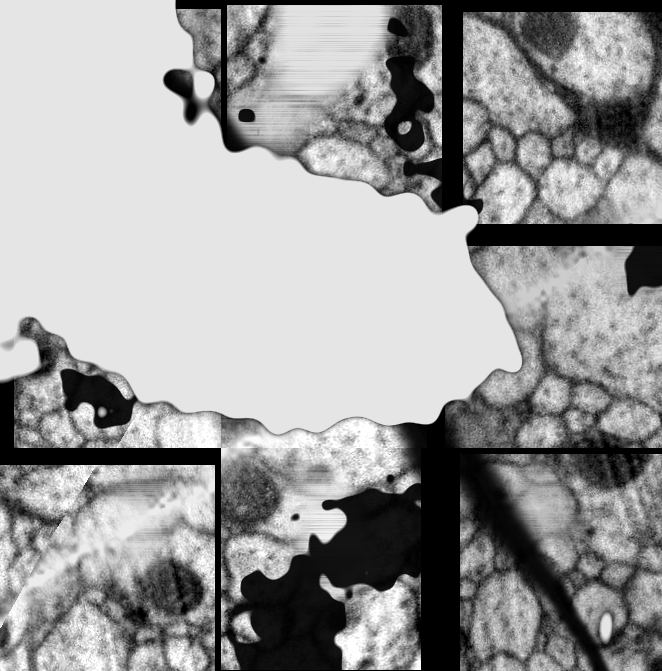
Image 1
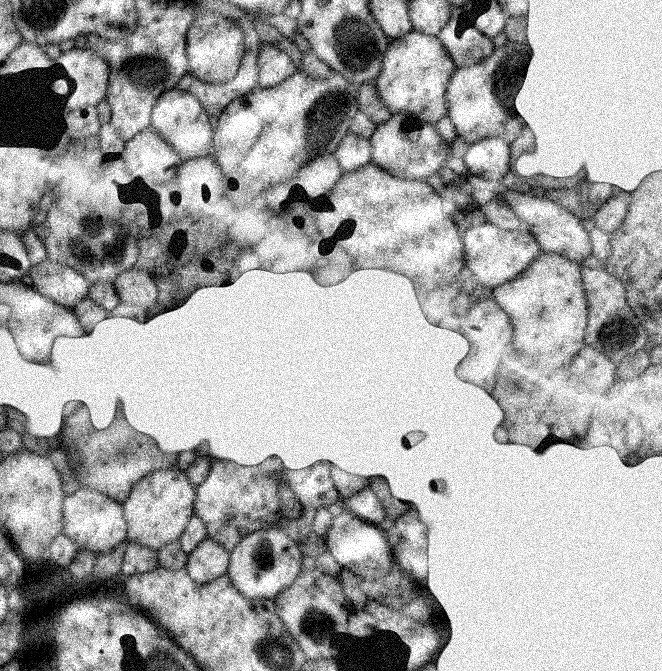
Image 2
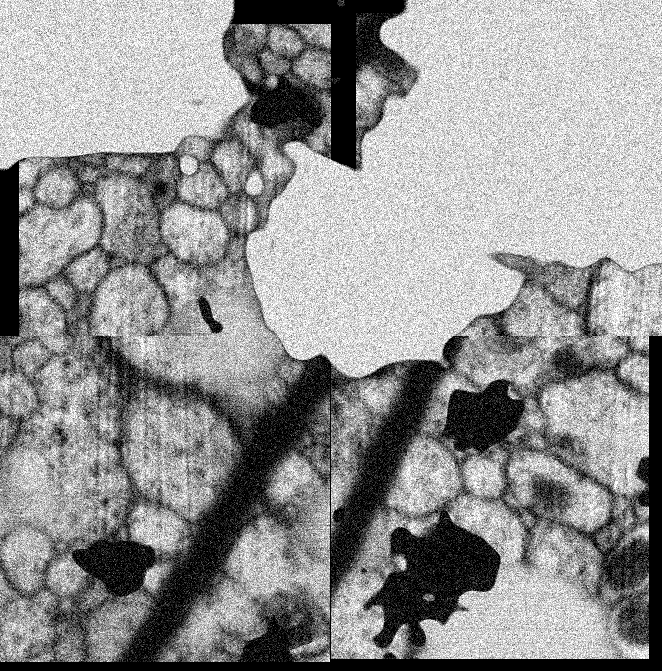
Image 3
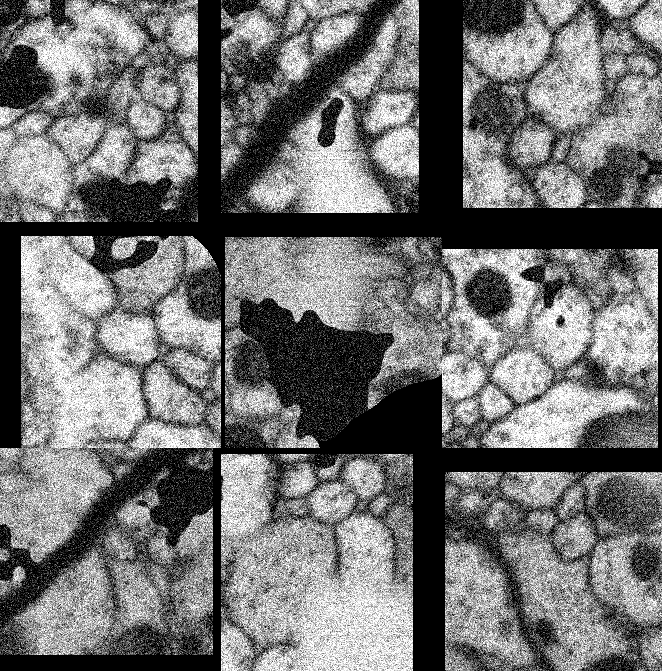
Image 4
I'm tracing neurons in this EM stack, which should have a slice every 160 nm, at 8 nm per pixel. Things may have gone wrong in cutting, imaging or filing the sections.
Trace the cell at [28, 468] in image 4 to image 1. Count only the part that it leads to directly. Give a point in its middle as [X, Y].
[245, 495]

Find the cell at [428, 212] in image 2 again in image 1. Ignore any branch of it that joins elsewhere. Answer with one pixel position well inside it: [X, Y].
[355, 447]

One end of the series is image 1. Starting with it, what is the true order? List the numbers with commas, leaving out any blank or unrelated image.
1, 3, 2, 4

